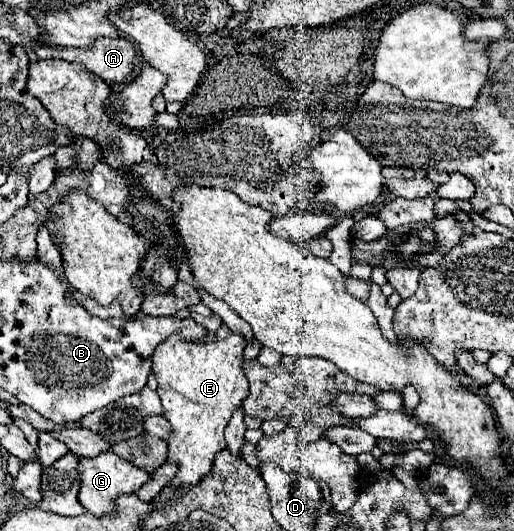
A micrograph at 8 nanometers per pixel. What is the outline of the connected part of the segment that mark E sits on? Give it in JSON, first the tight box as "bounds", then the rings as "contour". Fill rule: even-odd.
{"bounds":[151,334,247,496],"contour":[[[229,334],[223,340],[205,342],[205,344],[189,344],[181,340],[179,336],[171,336],[165,340],[155,352],[153,352],[153,368],[151,372],[157,378],[157,394],[161,396],[163,404],[163,418],[171,426],[171,434],[167,438],[167,462],[177,466],[175,478],[169,482],[169,486],[181,496],[185,486],[197,484],[213,464],[213,456],[225,448],[225,436],[223,430],[231,418],[231,414],[241,406],[241,402],[247,396],[247,380],[241,370],[243,364],[243,350],[245,340],[239,334]]]}

